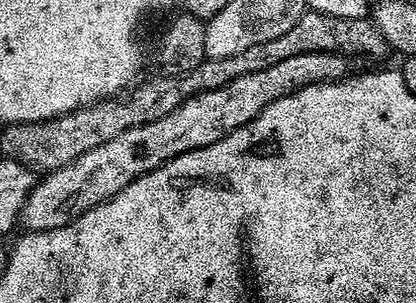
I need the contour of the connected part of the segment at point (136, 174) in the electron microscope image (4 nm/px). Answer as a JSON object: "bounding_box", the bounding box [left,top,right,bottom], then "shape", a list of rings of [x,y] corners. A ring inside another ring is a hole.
{"bounding_box":[23,51,348,234],"shape":[[[318,51],[303,52],[285,60],[277,59],[270,68],[232,80],[225,88],[195,96],[174,114],[162,118],[162,122],[126,130],[122,138],[114,138],[114,142],[98,146],[98,150],[90,150],[90,154],[82,154],[82,158],[70,166],[45,175],[37,183],[24,208],[23,227],[28,227],[32,234],[58,232],[68,227],[179,156],[214,146],[239,128],[254,123],[266,109],[274,106],[274,102],[295,92],[315,88],[318,84],[343,81],[348,72],[348,64],[344,60],[347,59],[343,55]]]}

